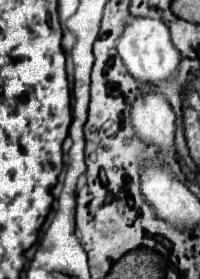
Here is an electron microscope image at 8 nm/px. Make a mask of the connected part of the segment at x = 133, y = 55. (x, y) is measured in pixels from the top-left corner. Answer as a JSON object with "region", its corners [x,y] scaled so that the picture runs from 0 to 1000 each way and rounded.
{"region":[[[655,61],[595,154],[585,154],[585,183],[625,226],[625,240],[645,247],[645,262],[735,305],[795,305],[815,290],[865,283],[865,269],[885,262],[885,240],[905,226],[905,190],[865,168],[855,154],[855,125],[845,125],[845,97],[825,97],[825,82],[785,75],[785,68],[735,68],[735,61]]]}

